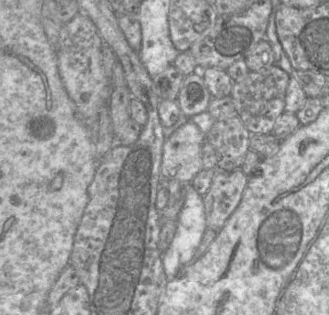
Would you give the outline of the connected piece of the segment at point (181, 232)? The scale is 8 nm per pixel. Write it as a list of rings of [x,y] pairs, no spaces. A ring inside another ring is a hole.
[[[192,184],[186,185],[186,199],[177,217],[175,236],[163,253],[163,269],[168,281],[173,280],[178,271],[188,267],[207,230],[203,197]]]

